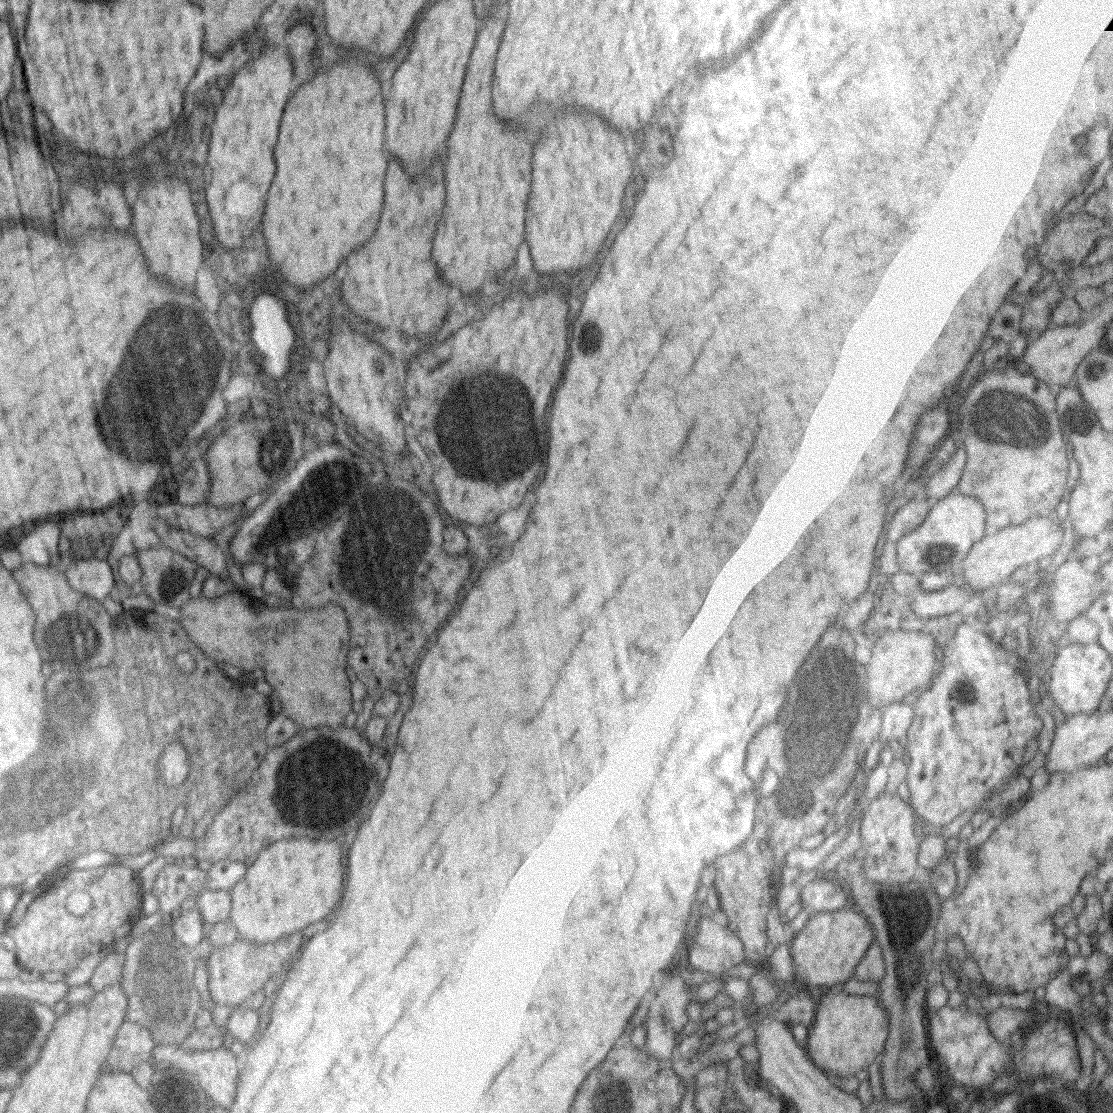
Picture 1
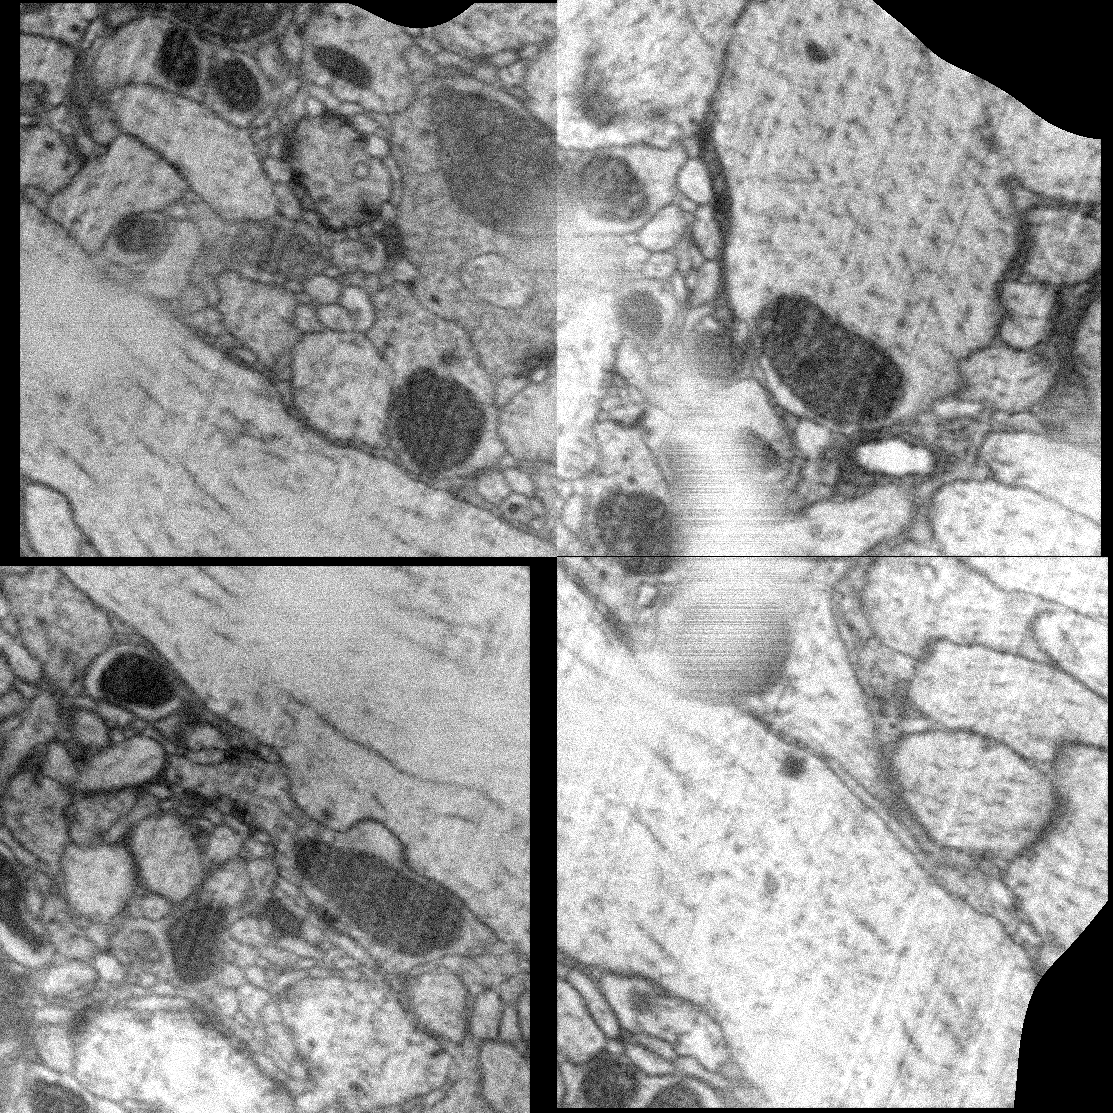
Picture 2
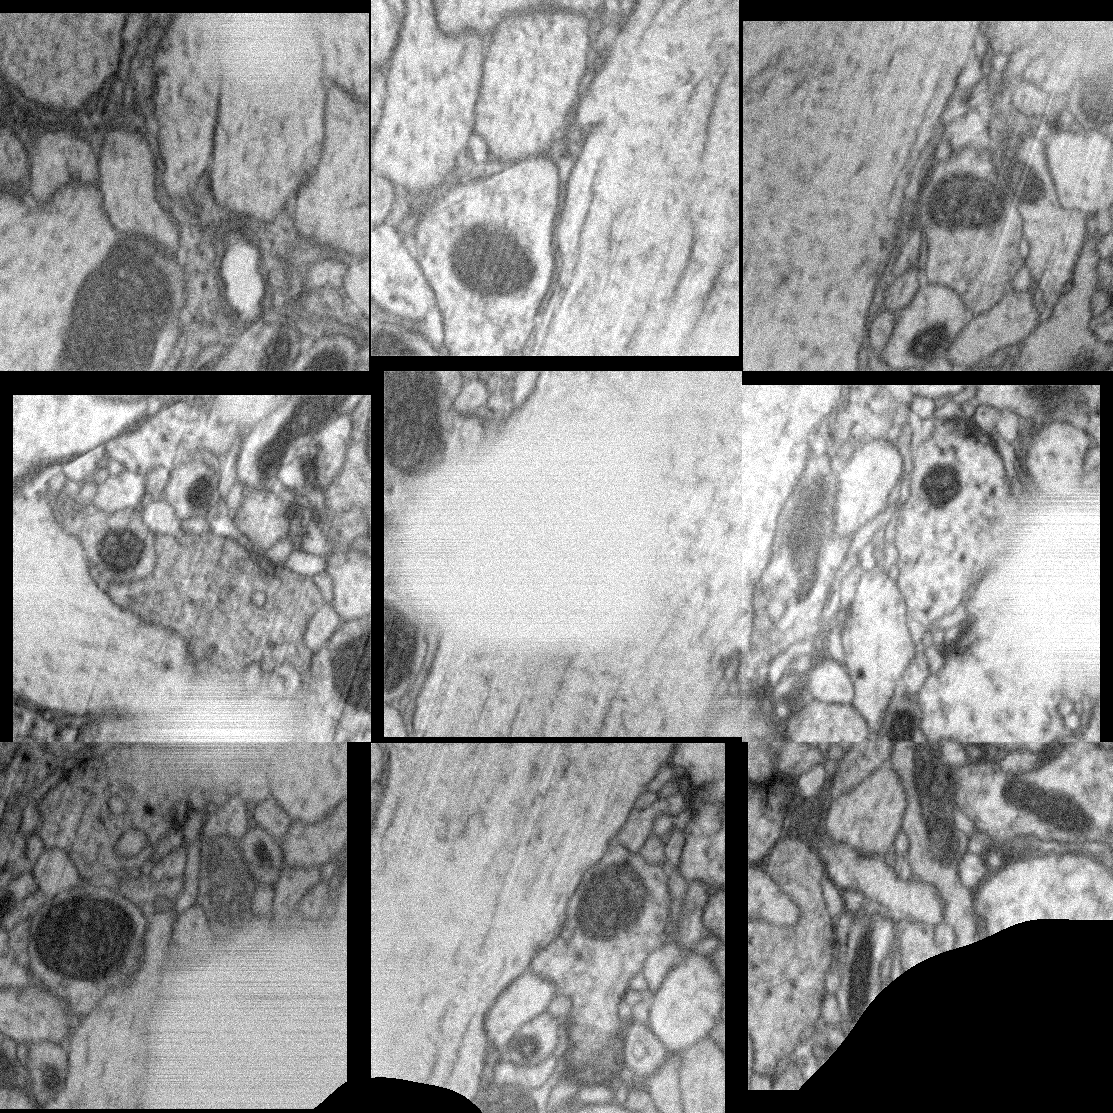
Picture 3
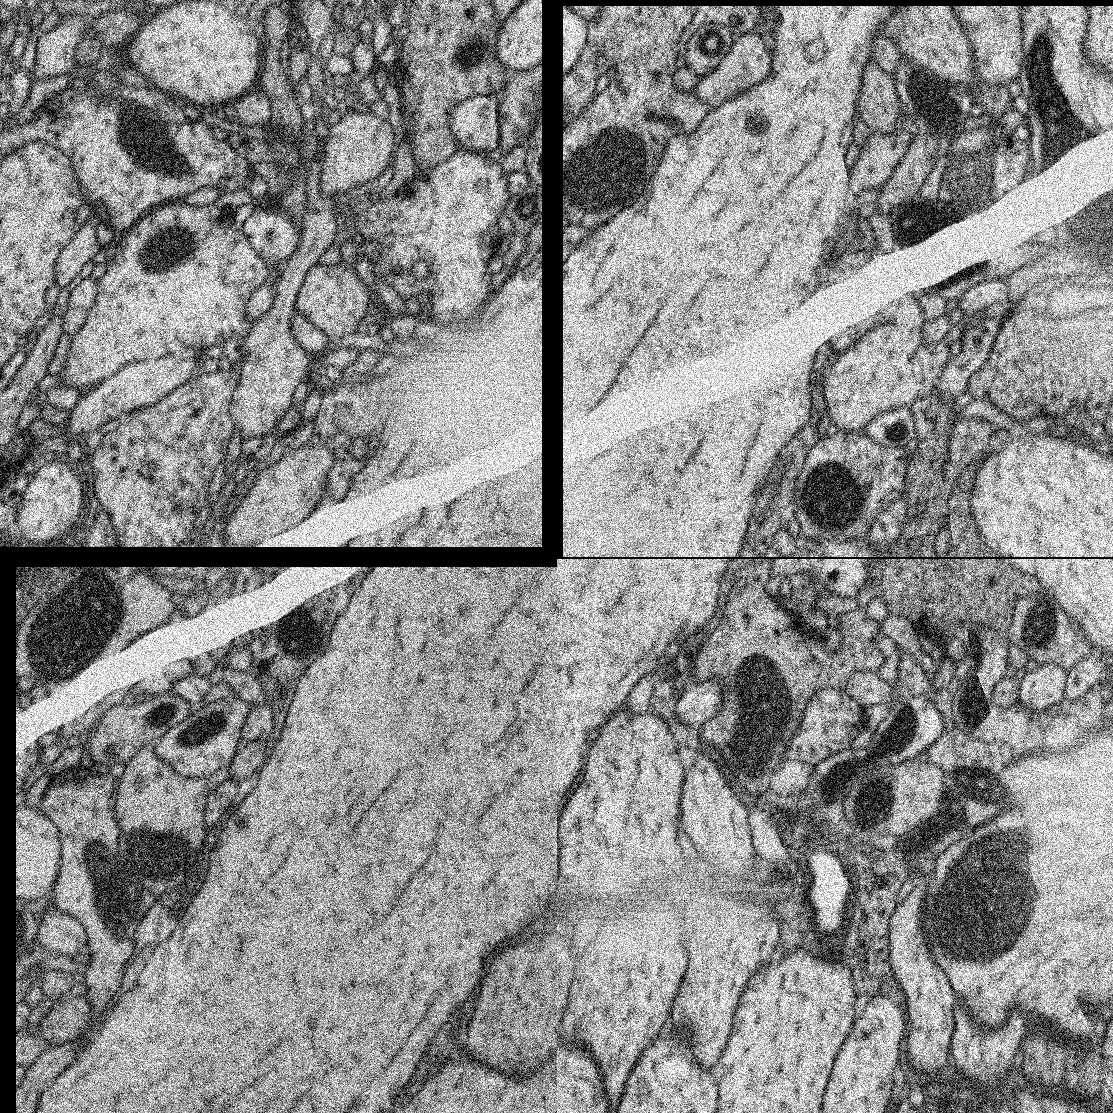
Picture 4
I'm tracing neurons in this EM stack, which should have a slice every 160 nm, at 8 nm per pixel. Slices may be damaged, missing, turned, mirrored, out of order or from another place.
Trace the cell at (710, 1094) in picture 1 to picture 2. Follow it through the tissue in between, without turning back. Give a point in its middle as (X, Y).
(91, 733)

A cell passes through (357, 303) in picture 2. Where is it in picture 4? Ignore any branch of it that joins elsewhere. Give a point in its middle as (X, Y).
(895, 427)

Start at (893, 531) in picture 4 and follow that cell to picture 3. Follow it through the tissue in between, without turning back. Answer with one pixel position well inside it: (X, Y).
(322, 626)

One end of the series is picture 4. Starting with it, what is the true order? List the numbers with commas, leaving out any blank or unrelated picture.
4, 3, 1, 2

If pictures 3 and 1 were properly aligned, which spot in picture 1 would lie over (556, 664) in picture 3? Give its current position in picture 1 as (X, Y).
(494, 829)

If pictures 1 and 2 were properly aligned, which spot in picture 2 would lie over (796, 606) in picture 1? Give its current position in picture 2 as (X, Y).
(499, 904)

